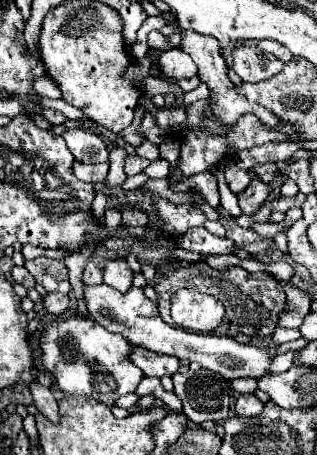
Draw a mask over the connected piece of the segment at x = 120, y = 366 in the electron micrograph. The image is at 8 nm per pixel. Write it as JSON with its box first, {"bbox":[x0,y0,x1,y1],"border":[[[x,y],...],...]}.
{"bbox":[41,315,143,405],"border":[[[71,315],[49,323],[41,337],[41,363],[55,377],[61,391],[69,395],[95,397],[105,405],[113,405],[121,395],[137,389],[143,373],[129,361],[129,341],[117,333],[107,333],[89,315]]]}

